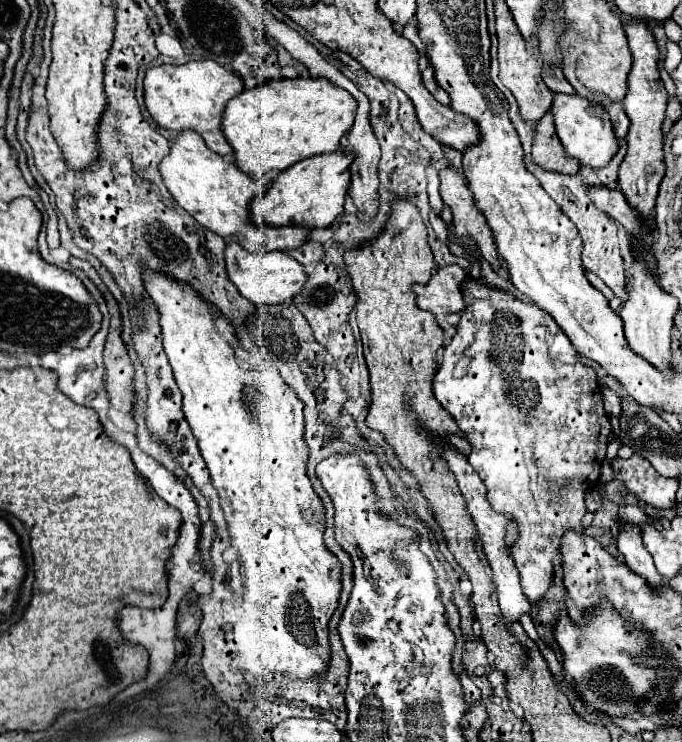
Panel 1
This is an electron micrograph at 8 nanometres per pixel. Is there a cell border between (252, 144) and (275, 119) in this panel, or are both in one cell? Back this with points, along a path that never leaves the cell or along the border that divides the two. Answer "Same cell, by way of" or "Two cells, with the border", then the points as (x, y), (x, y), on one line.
Same cell, by way of (257, 144)

